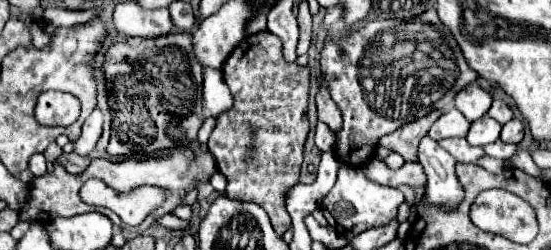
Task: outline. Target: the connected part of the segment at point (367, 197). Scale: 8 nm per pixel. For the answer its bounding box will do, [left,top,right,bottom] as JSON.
[322,164,404,234]

